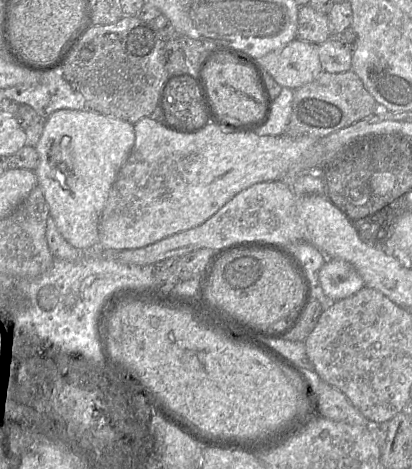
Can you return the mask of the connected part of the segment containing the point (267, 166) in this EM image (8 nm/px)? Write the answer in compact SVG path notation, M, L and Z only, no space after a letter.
M144 117L134 124L134 131L133 149L110 190L98 225L98 245L93 249L139 249L199 226L241 191L257 183L282 180L318 139L323 138L224 132L214 124L195 133L181 133L150 117Z

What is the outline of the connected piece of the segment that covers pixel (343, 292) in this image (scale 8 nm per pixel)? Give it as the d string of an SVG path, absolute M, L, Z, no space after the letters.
M327 258L318 277L325 295L335 301L348 298L365 287L356 269L340 259Z

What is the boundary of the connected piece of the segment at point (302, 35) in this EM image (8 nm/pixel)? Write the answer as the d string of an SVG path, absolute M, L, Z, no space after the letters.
M310 5L299 8L296 39L318 45L331 37L333 33L327 14L314 10Z

